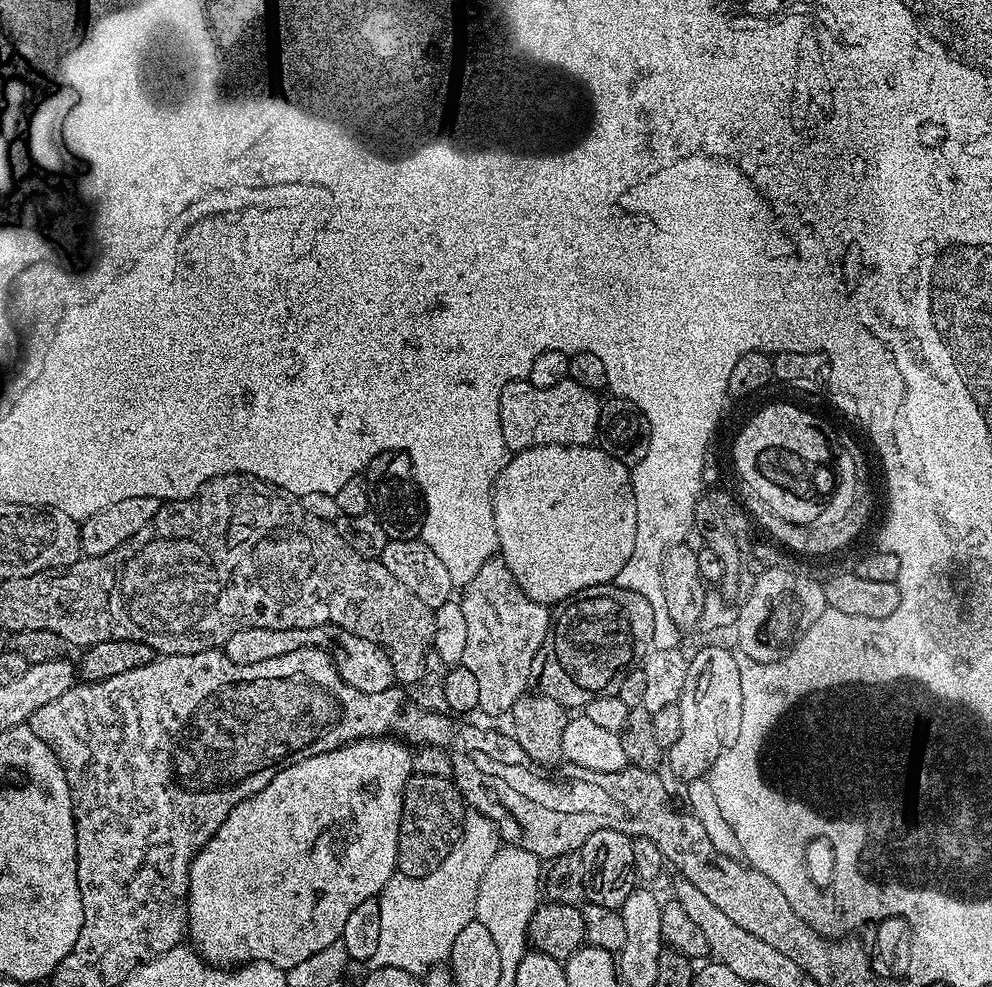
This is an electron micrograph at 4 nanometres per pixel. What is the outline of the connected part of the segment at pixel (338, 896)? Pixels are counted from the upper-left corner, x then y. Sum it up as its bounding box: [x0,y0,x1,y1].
[186,738,413,969]

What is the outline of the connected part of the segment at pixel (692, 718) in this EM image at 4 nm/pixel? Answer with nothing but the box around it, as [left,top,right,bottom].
[667,644,742,782]

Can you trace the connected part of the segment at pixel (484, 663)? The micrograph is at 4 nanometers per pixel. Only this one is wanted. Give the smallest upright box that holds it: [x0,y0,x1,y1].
[459,558,550,716]

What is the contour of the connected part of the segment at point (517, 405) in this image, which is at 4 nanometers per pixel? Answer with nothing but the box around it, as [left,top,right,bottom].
[498,378,602,453]

